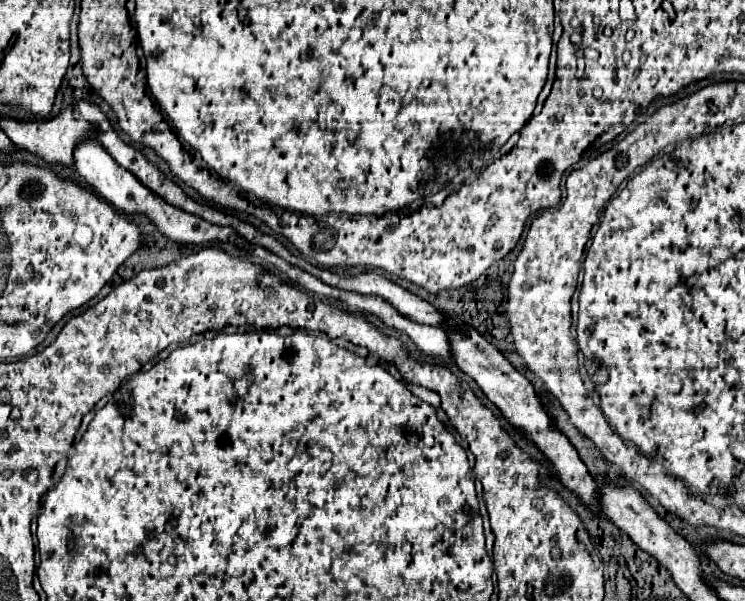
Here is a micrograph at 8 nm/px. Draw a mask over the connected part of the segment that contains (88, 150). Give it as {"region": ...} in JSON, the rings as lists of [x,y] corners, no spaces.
{"region":[[[87,137],[85,141],[77,143],[77,149],[73,153],[73,161],[75,161],[75,169],[79,171],[79,175],[85,177],[85,181],[111,205],[115,205],[117,209],[125,211],[125,213],[147,213],[149,219],[157,225],[157,229],[167,235],[173,241],[179,243],[207,243],[207,241],[225,241],[225,227],[213,225],[197,215],[191,215],[175,205],[165,203],[157,193],[153,193],[151,189],[147,189],[133,173],[129,173],[127,169],[123,169],[121,165],[117,165],[117,161],[113,161],[113,157],[107,153],[105,147],[99,145],[97,137]]]}

